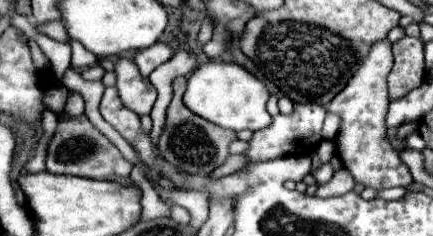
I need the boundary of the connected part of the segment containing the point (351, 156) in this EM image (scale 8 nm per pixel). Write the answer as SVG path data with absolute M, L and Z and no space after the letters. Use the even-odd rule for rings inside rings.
M379 40L371 44L369 54L365 56L359 70L351 76L349 84L329 102L329 110L341 116L341 128L337 136L337 154L347 170L351 170L355 182L361 182L369 188L393 188L407 186L413 182L409 168L401 162L399 154L393 146L383 140L387 128L383 126L383 116L387 114L389 98L387 98L387 74L393 66L391 42Z

